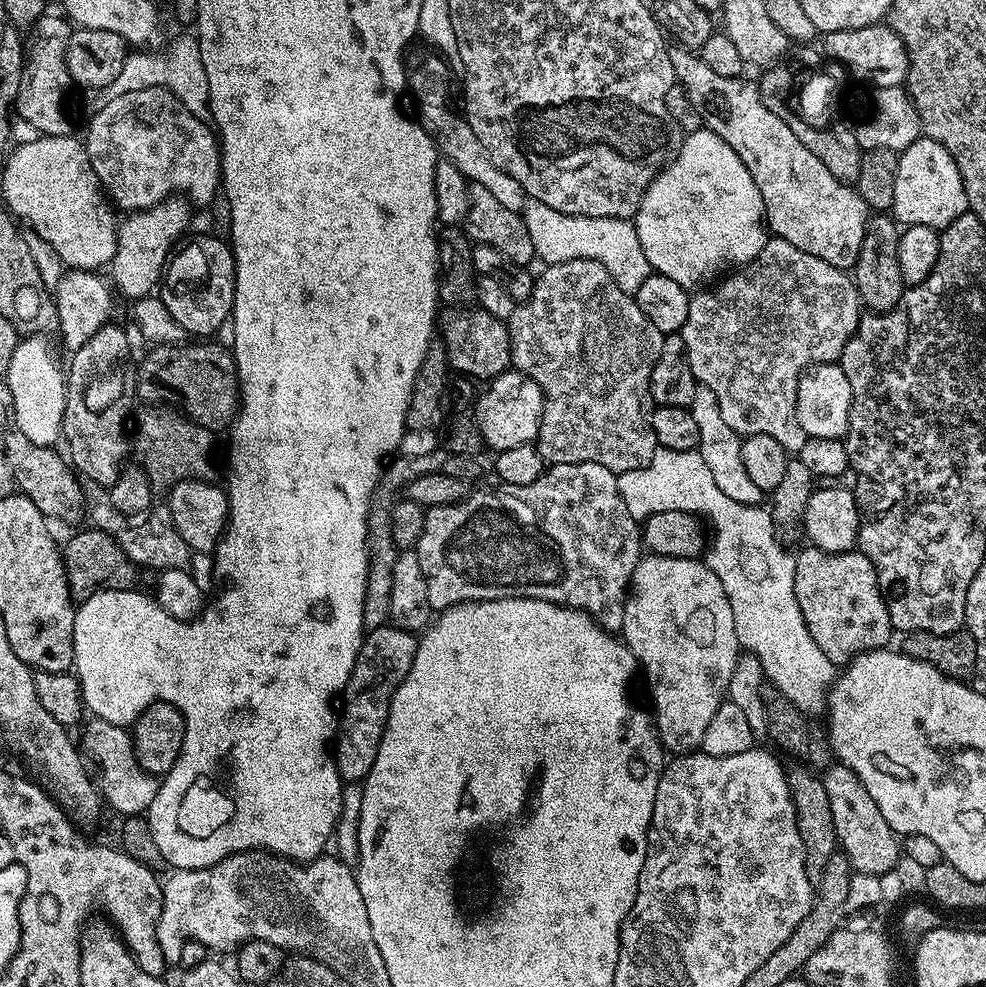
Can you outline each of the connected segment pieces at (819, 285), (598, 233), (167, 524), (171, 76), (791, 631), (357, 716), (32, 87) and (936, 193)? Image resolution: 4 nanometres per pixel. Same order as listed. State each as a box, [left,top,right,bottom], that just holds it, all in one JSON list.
[[678,238,861,454],[522,202,650,294],[91,498,190,568],[84,35,208,118],[616,447,834,718],[334,626,417,782],[13,13,73,137],[890,138,968,230]]

